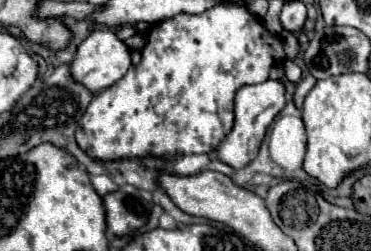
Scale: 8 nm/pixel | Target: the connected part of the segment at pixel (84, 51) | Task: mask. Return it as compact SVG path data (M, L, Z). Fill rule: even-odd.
M100 29L100 31L92 31L78 45L76 57L70 67L72 67L72 75L78 83L84 83L84 87L88 87L92 93L100 93L102 89L106 89L106 87L114 85L118 79L122 79L122 75L126 75L130 65L132 65L130 47L124 41L120 41L112 29Z

